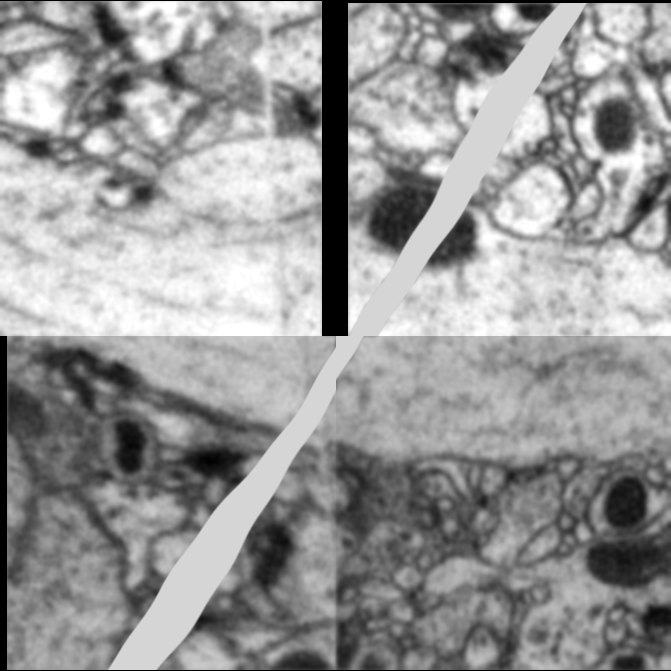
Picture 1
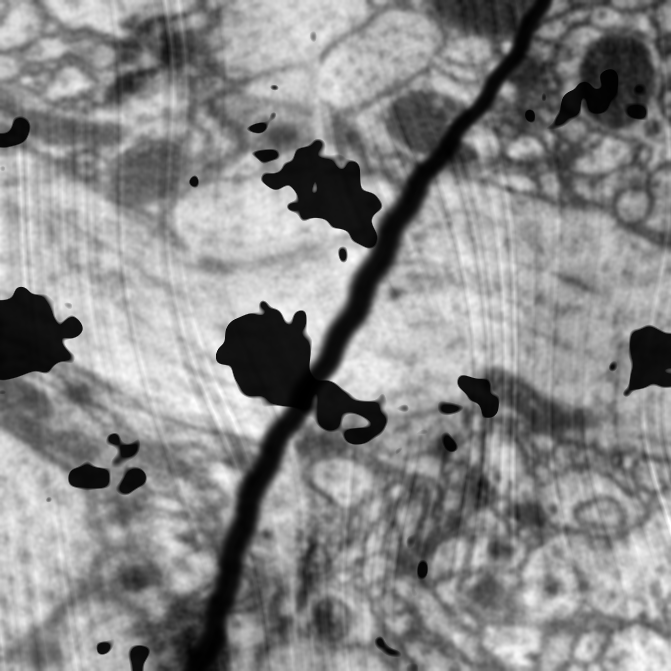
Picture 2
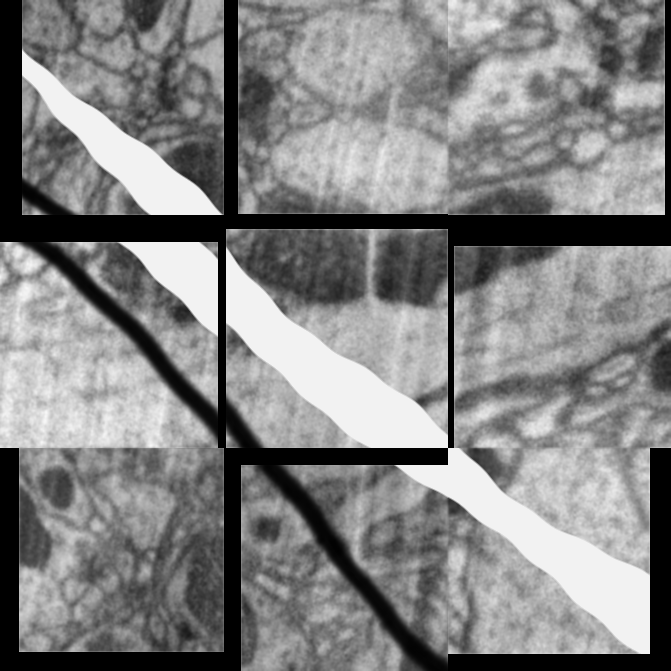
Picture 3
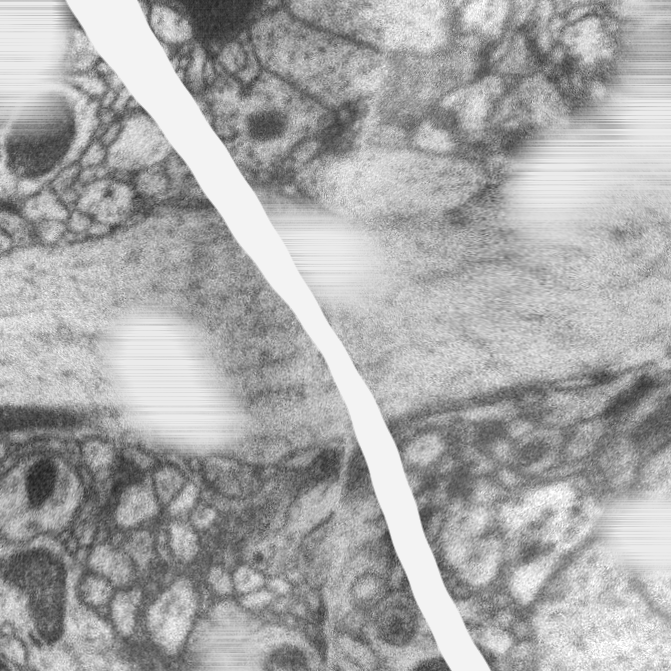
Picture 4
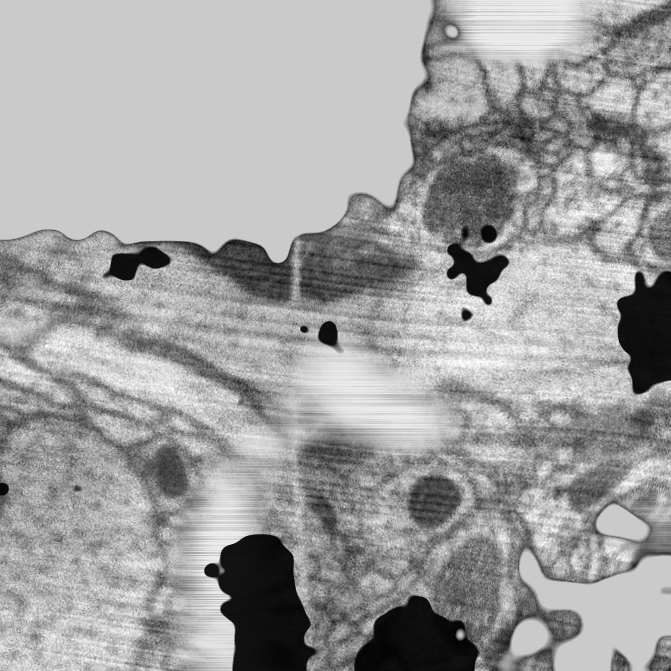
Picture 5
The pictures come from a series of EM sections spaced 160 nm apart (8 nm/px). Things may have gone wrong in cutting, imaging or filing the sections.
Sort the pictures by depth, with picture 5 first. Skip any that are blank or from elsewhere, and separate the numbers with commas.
5, 3, 1, 4, 2

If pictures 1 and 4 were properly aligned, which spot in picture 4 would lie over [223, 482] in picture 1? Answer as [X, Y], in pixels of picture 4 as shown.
[455, 469]

